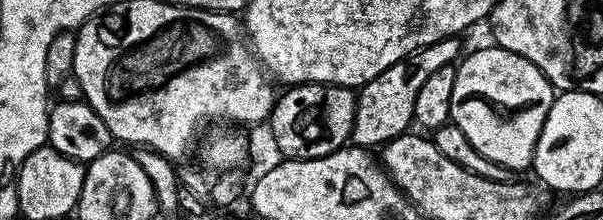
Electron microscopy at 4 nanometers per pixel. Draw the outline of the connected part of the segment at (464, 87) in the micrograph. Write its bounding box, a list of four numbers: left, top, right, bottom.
[450,45,555,173]

